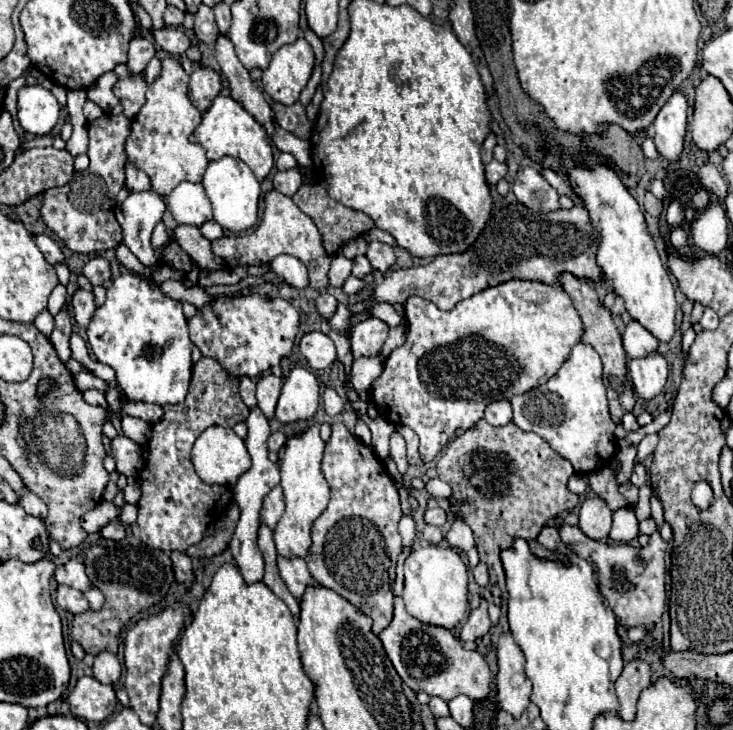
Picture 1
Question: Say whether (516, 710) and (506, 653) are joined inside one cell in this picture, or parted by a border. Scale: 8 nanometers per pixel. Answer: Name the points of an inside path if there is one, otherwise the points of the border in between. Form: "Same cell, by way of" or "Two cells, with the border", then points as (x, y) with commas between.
Same cell, by way of (512, 700)

